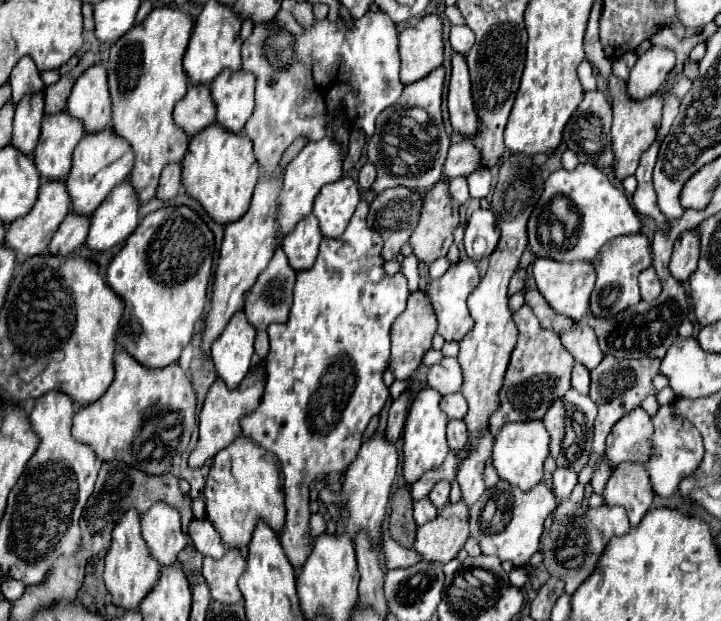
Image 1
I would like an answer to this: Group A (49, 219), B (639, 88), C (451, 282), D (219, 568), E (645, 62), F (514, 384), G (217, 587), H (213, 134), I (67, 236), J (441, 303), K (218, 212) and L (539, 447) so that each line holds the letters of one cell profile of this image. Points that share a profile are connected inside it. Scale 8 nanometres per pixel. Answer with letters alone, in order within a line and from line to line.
A
B E
C J
D G
F
H K
I
L

